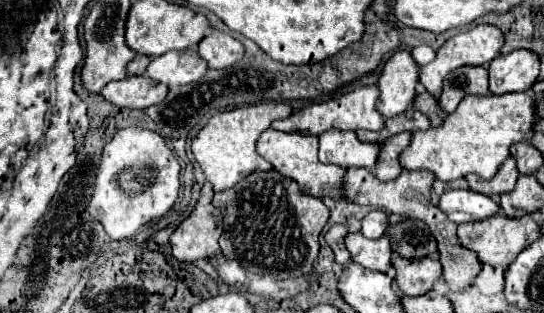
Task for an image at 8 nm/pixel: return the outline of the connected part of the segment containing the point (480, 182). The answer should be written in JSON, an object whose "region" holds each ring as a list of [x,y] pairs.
{"region":[[[508,157],[508,159],[500,165],[498,173],[496,173],[490,181],[486,181],[486,179],[482,179],[482,177],[478,177],[478,175],[472,175],[472,173],[466,175],[464,179],[468,181],[468,187],[470,187],[472,191],[476,191],[476,193],[482,193],[482,195],[498,193],[498,195],[502,195],[502,193],[508,193],[508,191],[514,189],[518,175],[520,175],[520,173],[518,173],[518,169],[516,169],[514,157]]]}

